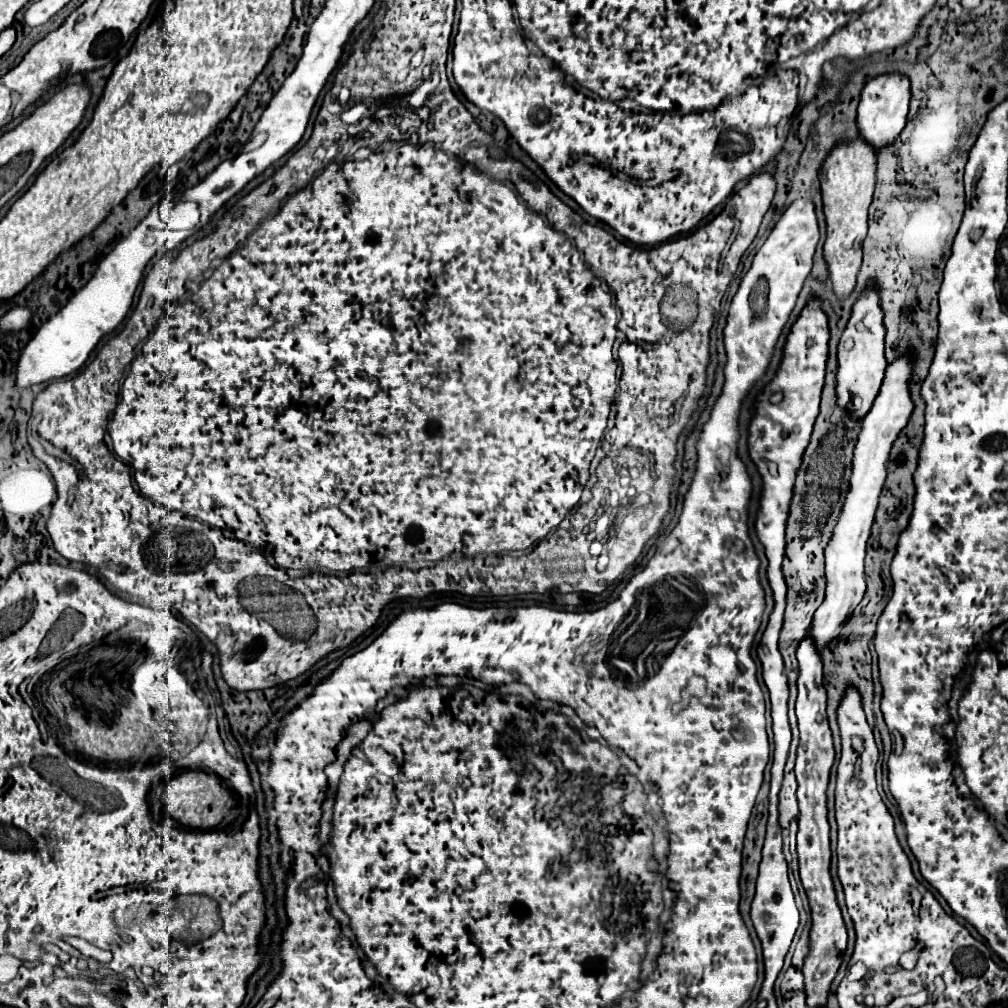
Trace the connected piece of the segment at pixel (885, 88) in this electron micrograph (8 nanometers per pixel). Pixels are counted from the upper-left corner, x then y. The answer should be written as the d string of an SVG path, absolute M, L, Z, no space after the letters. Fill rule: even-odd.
M880 74L866 82L862 88L862 100L858 106L858 128L860 136L874 144L874 148L882 148L890 144L904 128L906 114L910 104L910 80L904 74Z

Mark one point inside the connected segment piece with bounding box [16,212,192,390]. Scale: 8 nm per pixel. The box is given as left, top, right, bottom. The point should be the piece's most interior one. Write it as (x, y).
(62, 344)

